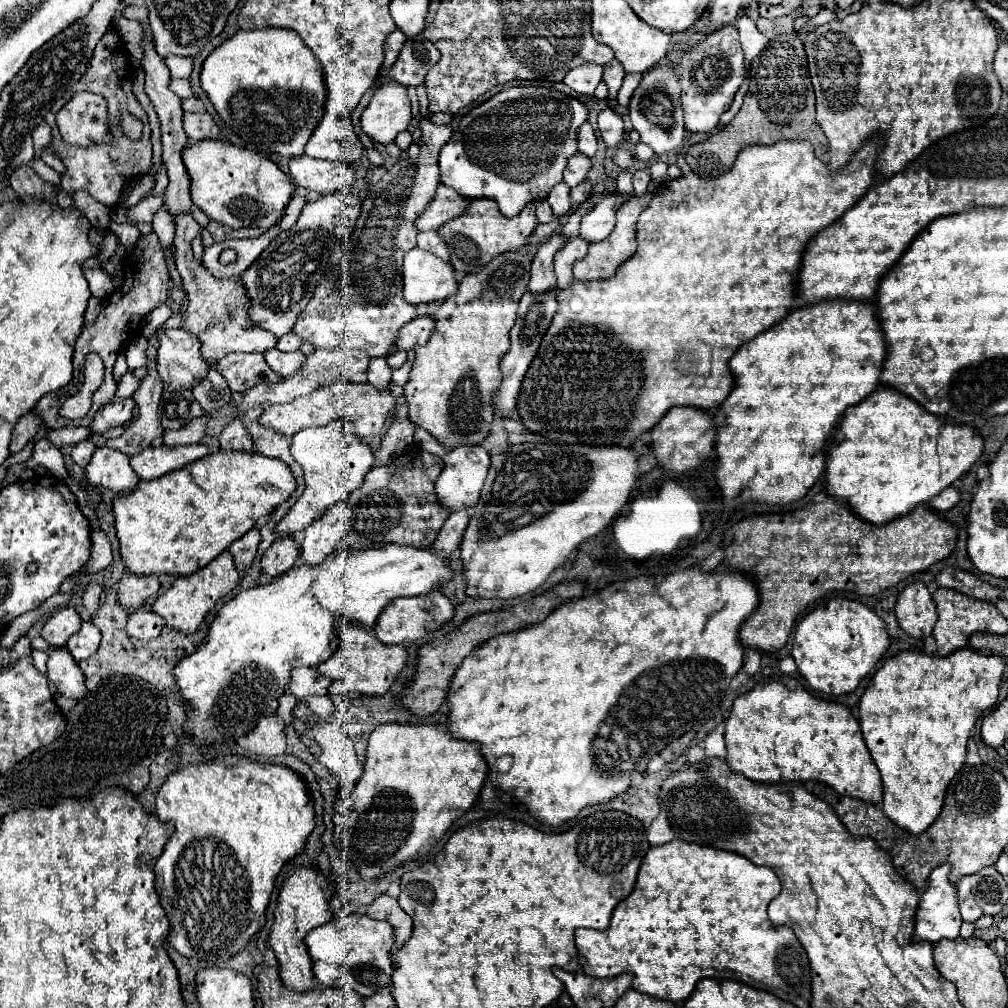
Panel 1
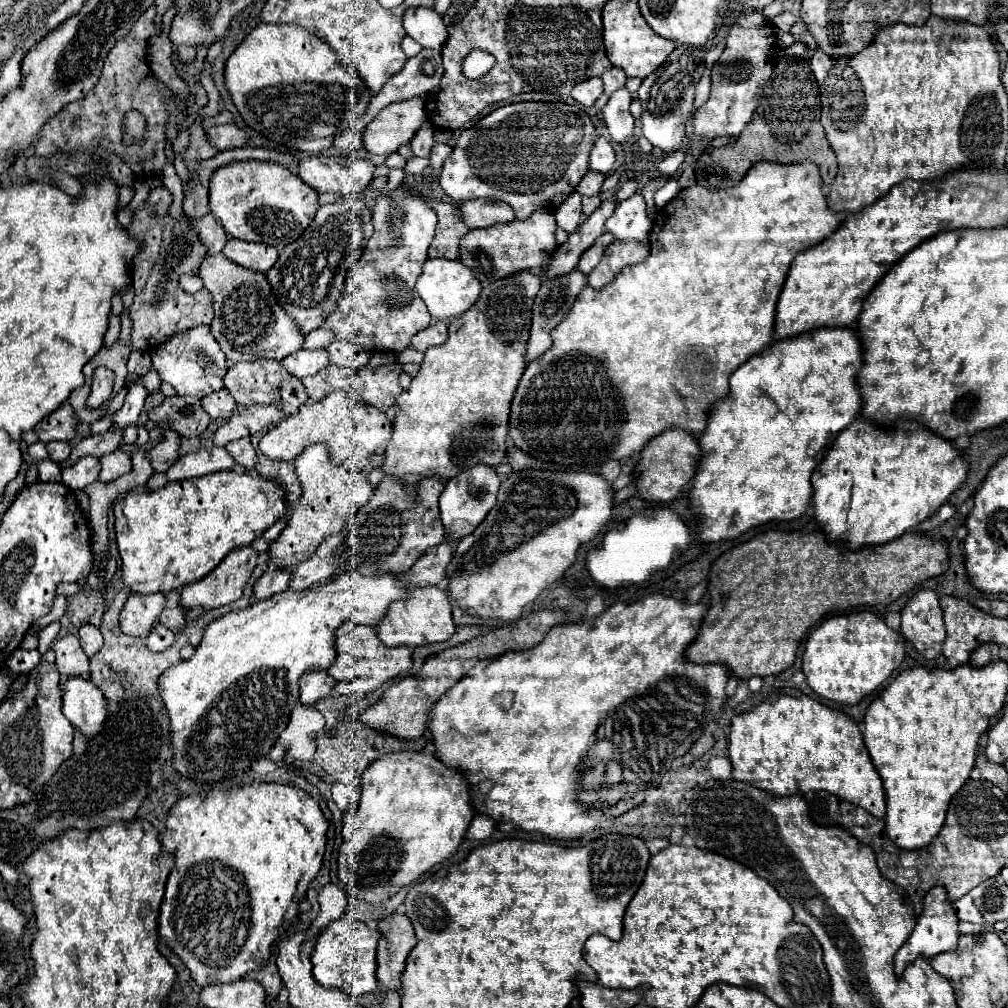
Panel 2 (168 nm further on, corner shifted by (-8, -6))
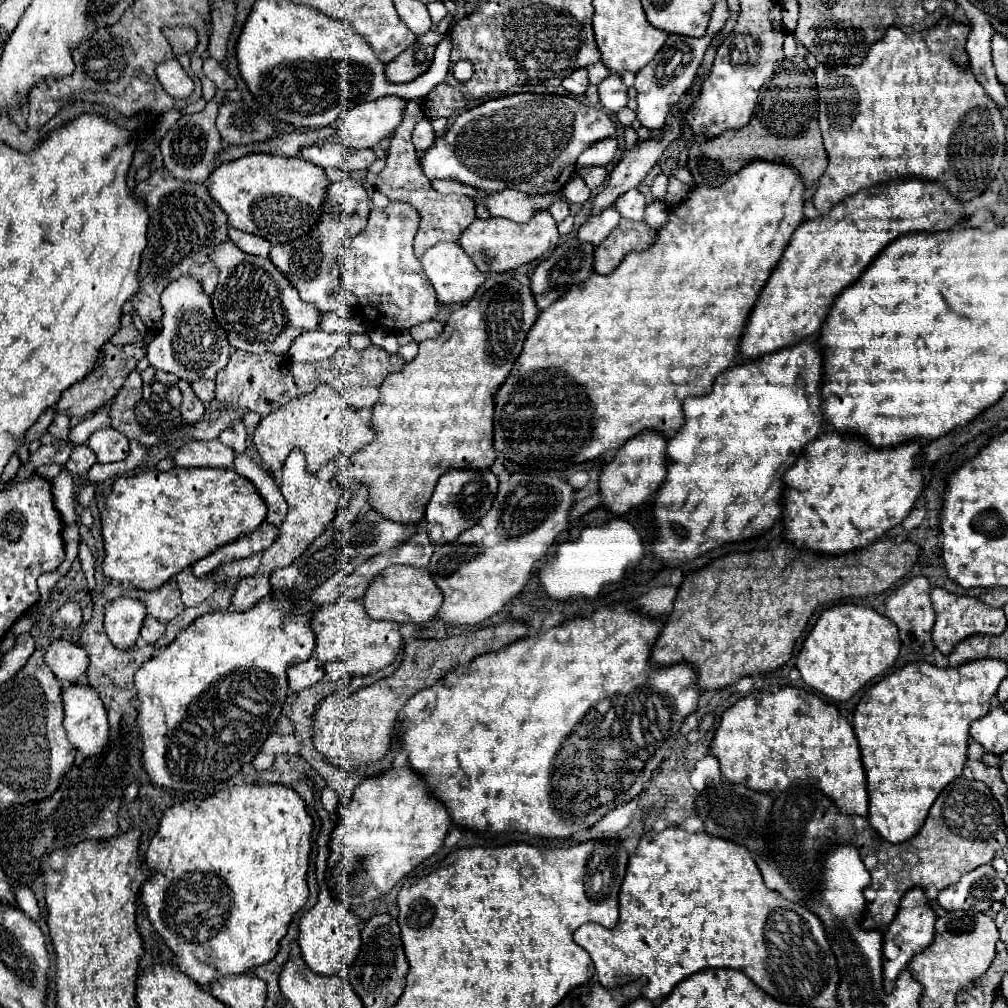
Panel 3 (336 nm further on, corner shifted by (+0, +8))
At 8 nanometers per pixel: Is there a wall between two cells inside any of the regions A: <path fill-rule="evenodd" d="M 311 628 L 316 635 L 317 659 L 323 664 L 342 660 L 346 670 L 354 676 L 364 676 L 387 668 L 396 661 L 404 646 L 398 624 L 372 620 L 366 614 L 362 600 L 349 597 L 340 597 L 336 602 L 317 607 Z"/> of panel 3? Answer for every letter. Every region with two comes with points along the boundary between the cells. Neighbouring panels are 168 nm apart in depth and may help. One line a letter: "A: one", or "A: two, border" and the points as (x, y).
A: one

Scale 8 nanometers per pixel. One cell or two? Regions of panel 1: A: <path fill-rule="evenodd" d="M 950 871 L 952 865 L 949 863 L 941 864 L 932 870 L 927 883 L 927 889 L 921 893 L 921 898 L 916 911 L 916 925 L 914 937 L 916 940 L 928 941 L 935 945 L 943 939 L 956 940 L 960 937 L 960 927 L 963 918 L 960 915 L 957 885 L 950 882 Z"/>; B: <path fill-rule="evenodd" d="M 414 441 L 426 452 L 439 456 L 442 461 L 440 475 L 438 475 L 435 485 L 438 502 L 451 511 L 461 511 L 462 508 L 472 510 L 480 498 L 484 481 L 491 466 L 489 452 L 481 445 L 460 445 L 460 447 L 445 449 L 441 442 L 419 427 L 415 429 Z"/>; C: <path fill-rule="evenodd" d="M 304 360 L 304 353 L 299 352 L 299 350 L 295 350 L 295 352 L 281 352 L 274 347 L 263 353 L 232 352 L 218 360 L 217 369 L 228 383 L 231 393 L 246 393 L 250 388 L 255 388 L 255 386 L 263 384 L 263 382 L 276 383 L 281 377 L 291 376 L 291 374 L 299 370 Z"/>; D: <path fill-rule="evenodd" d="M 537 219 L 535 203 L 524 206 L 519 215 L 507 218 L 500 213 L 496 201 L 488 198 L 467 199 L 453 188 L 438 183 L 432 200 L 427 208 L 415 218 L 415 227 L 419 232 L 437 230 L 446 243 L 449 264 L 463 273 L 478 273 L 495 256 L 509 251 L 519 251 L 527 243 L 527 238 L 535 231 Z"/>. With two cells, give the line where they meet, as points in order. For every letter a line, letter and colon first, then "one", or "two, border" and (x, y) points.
A: one
B: one
C: two, border (263, 353), (262, 355), (267, 365), (280, 377)
D: two, border (466, 200), (463, 211), (442, 223), (437, 229)

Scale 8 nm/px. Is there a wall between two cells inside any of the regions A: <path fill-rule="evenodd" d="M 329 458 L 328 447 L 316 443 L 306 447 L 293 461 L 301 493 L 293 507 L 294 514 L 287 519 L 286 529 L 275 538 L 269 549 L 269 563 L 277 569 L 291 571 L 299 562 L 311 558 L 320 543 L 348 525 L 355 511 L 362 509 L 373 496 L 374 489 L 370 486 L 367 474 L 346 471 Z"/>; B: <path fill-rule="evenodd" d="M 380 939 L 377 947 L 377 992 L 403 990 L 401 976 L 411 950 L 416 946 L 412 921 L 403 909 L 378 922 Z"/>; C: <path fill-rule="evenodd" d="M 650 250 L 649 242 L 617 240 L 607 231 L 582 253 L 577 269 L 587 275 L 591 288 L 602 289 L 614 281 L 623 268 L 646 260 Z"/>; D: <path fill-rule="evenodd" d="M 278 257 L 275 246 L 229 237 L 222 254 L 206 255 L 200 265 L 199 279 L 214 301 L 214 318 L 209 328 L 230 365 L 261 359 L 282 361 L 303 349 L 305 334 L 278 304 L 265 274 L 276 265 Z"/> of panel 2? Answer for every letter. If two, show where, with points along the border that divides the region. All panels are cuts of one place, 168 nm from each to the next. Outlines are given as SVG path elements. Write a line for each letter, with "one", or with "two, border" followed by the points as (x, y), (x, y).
A: one
B: one
C: two, border (616, 240), (612, 241), (605, 248), (599, 261), (587, 275)
D: two, border (221, 254), (245, 268), (265, 272)

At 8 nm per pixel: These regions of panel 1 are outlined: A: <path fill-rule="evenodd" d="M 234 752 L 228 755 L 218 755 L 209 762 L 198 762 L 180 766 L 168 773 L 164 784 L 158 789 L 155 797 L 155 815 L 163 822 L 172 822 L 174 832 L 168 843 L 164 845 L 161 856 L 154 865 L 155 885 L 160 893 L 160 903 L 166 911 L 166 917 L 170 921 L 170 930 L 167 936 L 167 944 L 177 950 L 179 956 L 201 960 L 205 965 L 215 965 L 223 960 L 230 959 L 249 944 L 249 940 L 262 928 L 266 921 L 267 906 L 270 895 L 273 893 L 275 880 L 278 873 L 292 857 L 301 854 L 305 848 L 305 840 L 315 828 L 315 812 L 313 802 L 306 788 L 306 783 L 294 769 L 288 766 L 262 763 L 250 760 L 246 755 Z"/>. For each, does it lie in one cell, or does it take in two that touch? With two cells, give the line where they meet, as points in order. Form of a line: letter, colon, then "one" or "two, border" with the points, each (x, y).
A: one

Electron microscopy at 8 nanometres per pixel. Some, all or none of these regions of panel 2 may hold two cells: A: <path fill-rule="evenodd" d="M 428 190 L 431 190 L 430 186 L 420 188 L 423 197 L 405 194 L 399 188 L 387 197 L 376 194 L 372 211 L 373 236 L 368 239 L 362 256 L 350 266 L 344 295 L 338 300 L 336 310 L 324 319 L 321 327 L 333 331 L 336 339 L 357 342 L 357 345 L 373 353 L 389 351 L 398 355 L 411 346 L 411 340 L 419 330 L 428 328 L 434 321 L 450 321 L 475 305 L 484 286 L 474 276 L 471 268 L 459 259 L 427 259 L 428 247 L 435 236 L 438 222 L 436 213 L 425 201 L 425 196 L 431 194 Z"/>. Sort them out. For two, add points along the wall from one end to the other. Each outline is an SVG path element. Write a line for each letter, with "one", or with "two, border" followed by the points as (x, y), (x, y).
A: two, border (427, 259), (422, 265), (420, 274), (415, 281), (415, 289), (434, 320)

